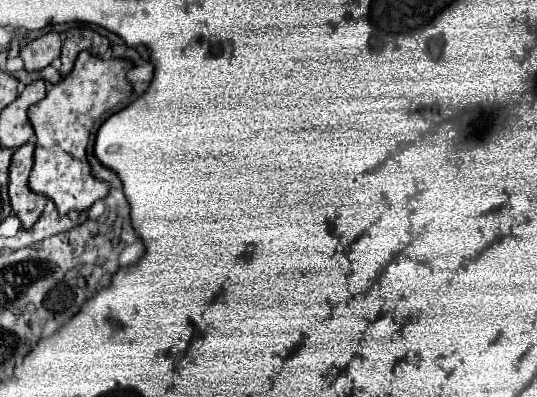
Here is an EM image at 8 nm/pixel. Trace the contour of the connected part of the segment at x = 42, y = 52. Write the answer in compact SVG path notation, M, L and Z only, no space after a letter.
M51 31L47 35L41 35L39 39L31 41L21 53L19 57L25 61L25 69L27 71L41 71L47 65L53 63L53 59L59 57L61 53L61 37L59 33Z

